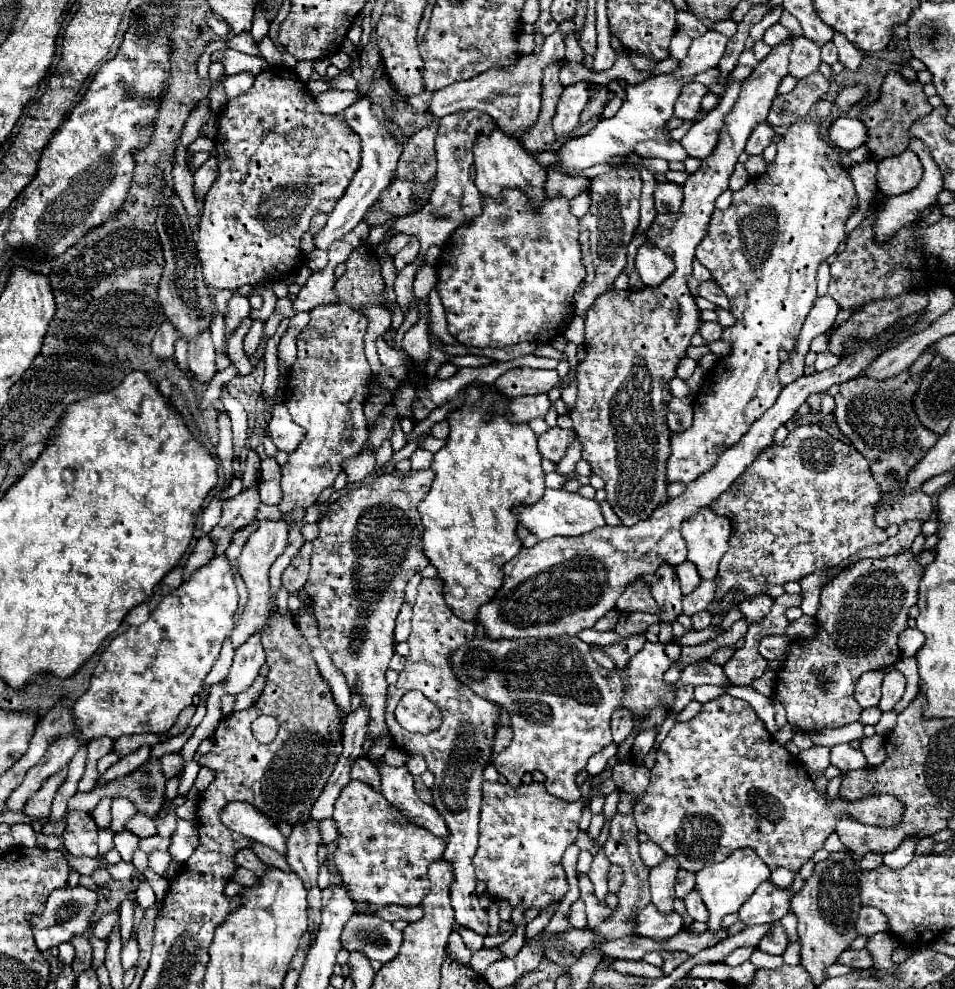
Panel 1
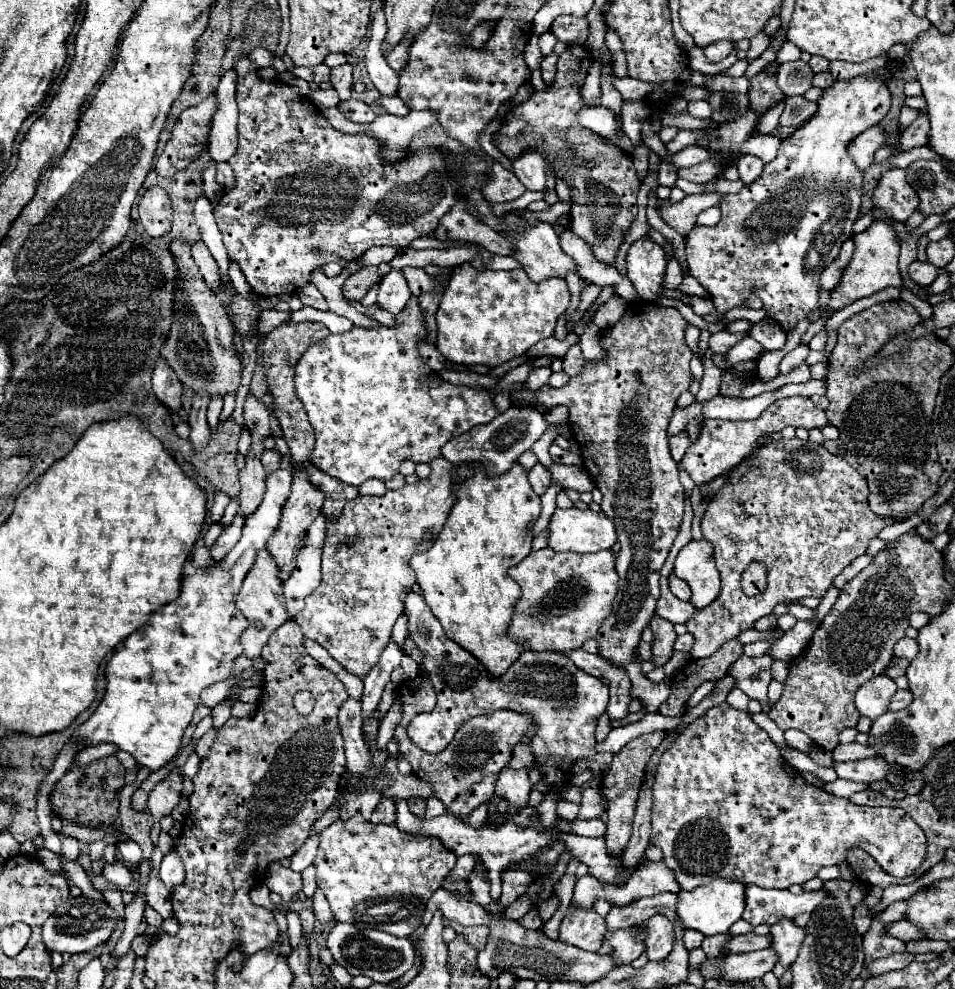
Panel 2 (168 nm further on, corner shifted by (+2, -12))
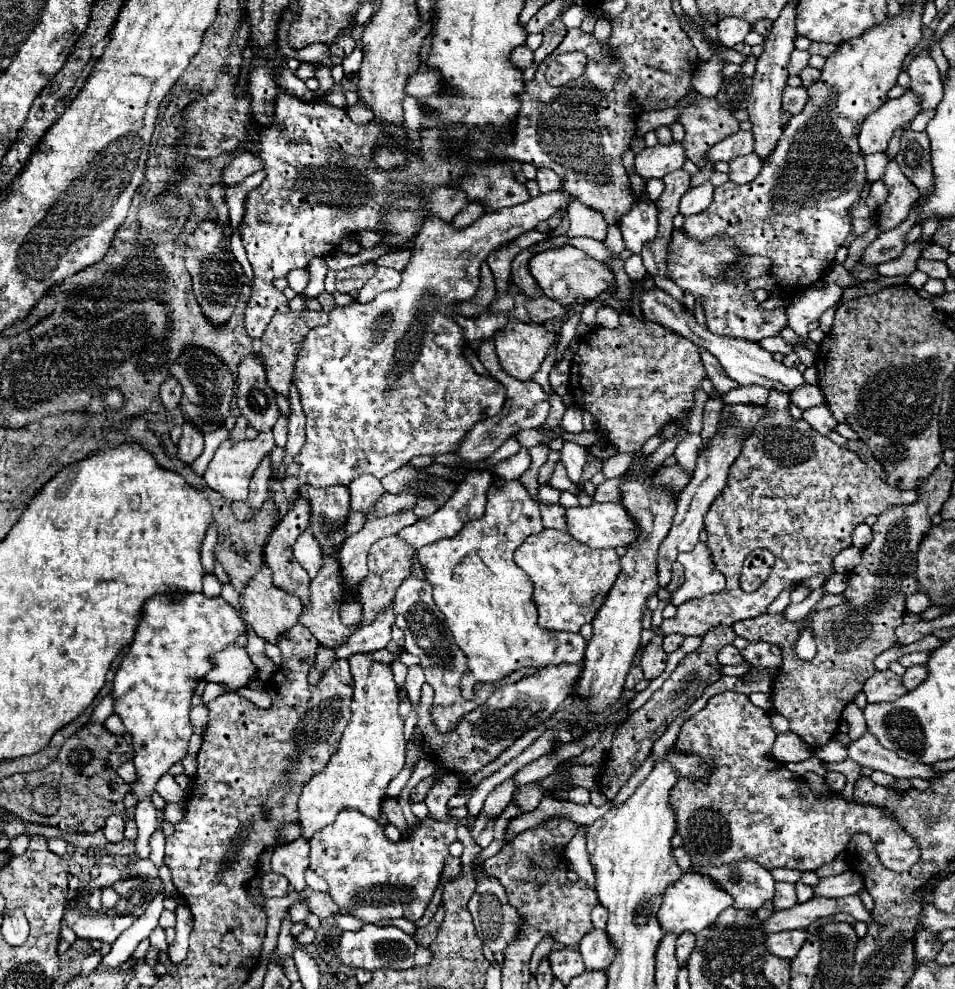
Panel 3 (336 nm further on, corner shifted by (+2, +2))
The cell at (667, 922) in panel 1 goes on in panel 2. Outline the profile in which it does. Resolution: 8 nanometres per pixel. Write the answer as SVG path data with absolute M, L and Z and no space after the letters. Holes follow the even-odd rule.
M631 928L607 932L601 948L597 950L597 954L611 956L615 966L631 964L643 952L645 952L645 944L643 942L633 942L633 930Z

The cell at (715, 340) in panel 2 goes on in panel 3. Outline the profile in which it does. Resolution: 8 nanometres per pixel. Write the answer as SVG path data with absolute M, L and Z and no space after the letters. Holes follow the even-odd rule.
M673 230L667 258L669 278L673 278L683 290L695 290L695 294L703 294L707 326L713 334L743 338L751 342L759 342L767 336L777 336L777 332L787 326L785 308L761 310L753 294L745 288L745 280L725 280L719 274L727 264L735 264L737 258L739 256L731 240L709 240L701 244L685 236L681 230Z

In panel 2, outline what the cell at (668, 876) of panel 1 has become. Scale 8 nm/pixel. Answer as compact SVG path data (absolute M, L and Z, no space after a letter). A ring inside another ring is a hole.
M653 916L647 920L647 926L649 926L649 938L645 940L647 958L653 962L661 962L673 950L673 942L675 942L673 924L665 916Z

